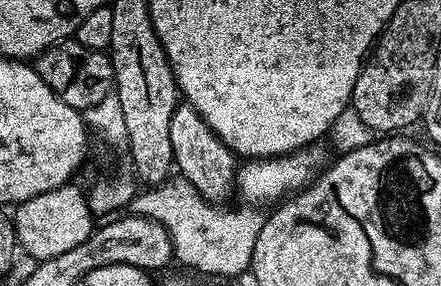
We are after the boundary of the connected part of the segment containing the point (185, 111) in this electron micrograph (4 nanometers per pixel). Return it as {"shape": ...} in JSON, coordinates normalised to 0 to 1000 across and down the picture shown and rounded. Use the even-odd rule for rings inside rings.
{"shape":[[[422,357],[406,360],[404,374],[395,381],[381,458],[390,479],[390,538],[401,612],[426,633],[467,710],[488,720],[510,717],[515,710],[510,699],[522,682],[533,682],[535,671],[535,549],[522,528],[519,510],[465,430],[447,381]]]}

